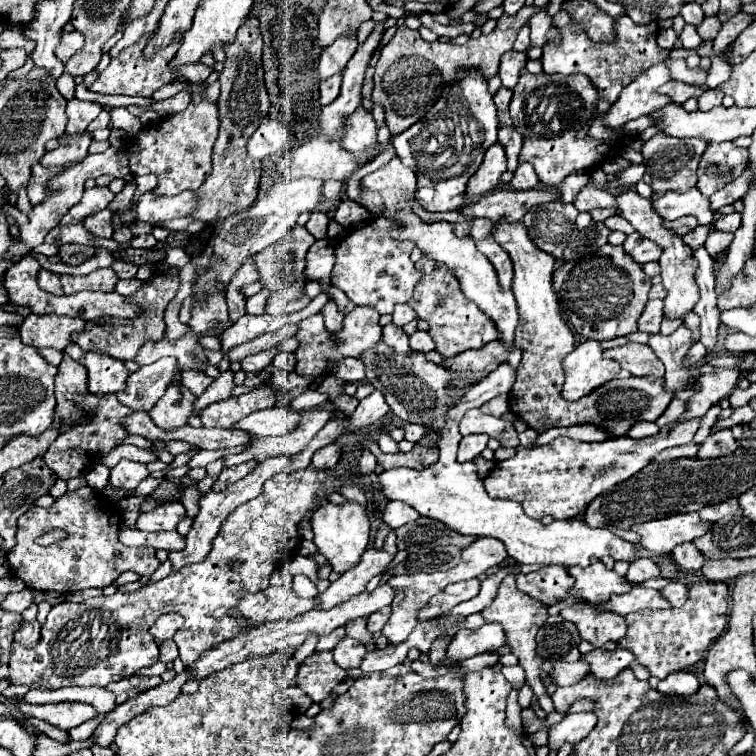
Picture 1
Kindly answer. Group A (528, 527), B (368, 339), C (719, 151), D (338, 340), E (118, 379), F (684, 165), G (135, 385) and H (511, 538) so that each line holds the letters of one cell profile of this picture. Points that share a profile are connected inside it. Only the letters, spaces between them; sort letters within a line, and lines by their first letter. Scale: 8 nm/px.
A H
B D
C
E
F
G

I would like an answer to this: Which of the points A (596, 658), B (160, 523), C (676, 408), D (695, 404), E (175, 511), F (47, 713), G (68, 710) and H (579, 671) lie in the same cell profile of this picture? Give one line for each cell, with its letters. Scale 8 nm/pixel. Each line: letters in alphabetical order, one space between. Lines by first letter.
A
B E
C
D
F G
H

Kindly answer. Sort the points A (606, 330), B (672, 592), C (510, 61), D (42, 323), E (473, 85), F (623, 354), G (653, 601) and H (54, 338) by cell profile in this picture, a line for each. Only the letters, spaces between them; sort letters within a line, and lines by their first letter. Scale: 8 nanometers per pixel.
A
B
C
D H
E
F
G

